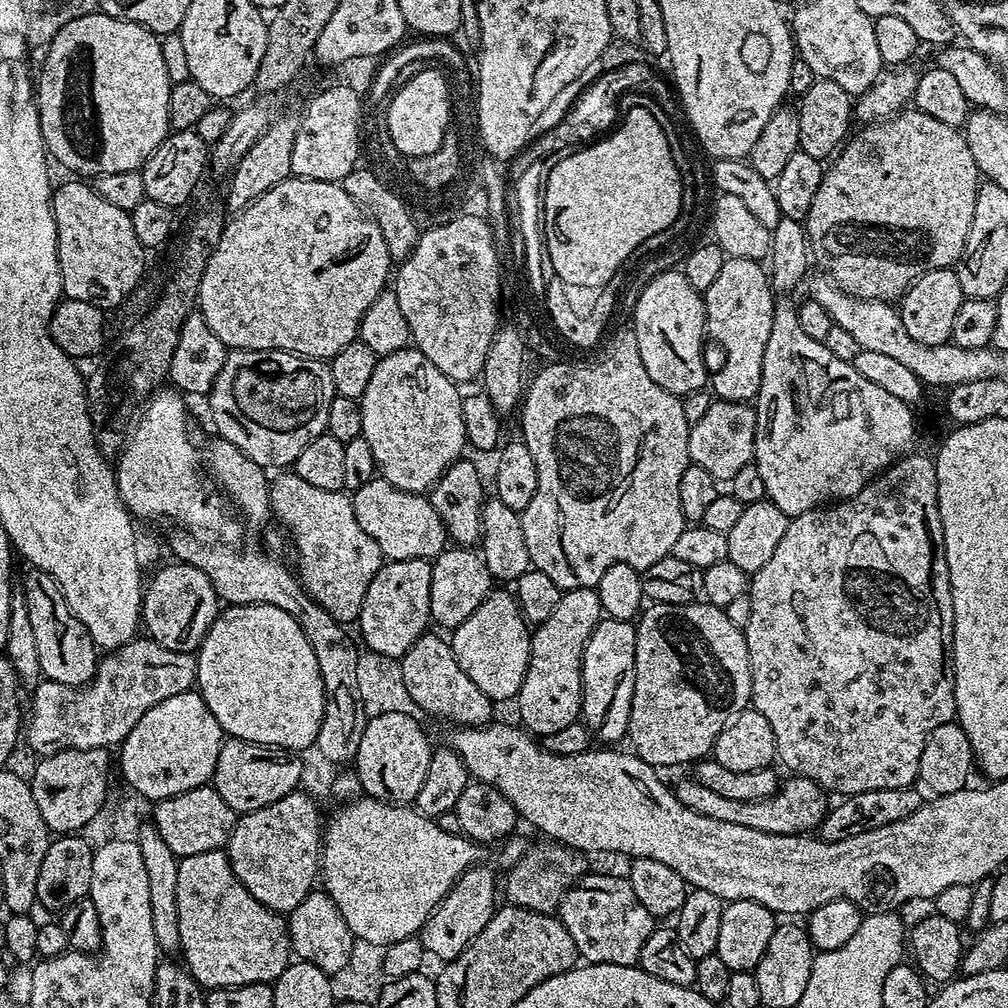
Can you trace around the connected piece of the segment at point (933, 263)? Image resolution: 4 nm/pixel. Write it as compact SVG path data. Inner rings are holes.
M904 110L904 120L896 118L896 124L889 124L887 119L872 122L872 132L861 131L857 135L858 137L854 136L839 149L838 155L824 169L822 186L818 186L818 194L814 194L814 202L810 206L806 231L811 251L813 253L820 252L825 266L828 267L827 275L846 294L857 296L863 300L896 302L922 274L926 274L930 270L953 267L960 260L962 250L966 246L966 234L970 234L970 222L974 222L974 206L982 177L974 162L974 154L970 154L970 146L966 142L963 131L946 126L946 122L938 122L938 118L928 120L928 117L930 114Z

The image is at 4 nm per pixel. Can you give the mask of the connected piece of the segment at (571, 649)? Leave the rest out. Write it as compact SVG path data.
M570 588L561 595L554 614L535 625L526 678L514 704L520 707L519 723L529 733L543 738L581 719L582 658L588 636L602 619L595 588Z

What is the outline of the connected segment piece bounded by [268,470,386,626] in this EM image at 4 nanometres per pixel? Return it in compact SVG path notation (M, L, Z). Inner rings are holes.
M284 470L280 476L271 481L268 490L268 503L273 517L280 519L280 524L292 535L292 544L296 547L295 571L298 573L300 585L314 602L318 602L330 615L345 626L352 626L359 621L362 610L362 598L366 598L366 590L370 590L370 582L374 582L374 574L386 562L382 550L378 550L378 542L358 526L358 518L354 518L354 506L351 495L347 491L321 490L318 486L310 486L303 478L298 478L295 471Z

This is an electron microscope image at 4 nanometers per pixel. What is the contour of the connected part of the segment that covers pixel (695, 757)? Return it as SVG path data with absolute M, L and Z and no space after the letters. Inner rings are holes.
M697 602L695 604L653 604L649 603L641 611L636 624L636 649L634 650L634 698L630 706L630 722L628 723L628 734L626 737L631 751L638 758L642 758L647 764L657 769L672 768L675 764L695 765L705 759L711 753L718 734L722 734L722 726L730 722L743 708L749 707L752 702L752 671L750 670L750 654L746 646L744 629L734 626L730 618L726 618L723 608Z

